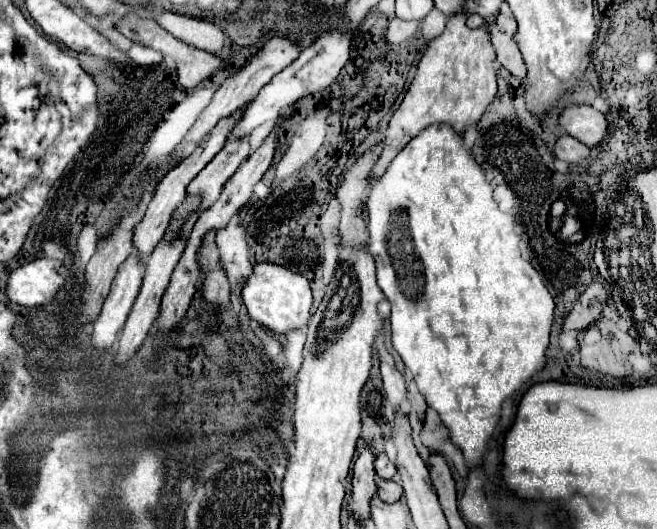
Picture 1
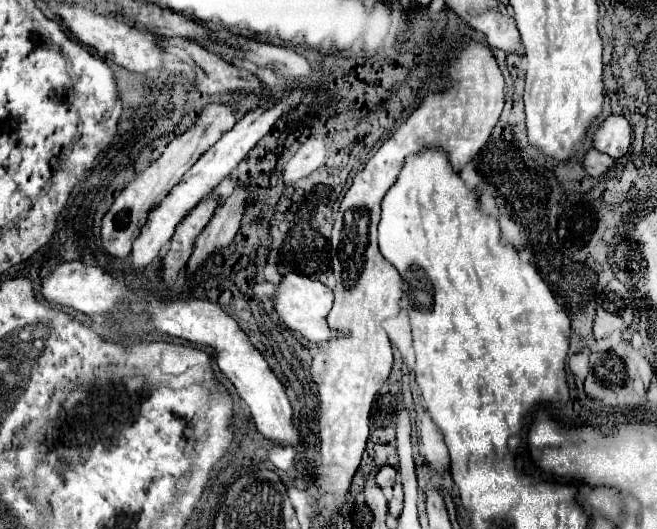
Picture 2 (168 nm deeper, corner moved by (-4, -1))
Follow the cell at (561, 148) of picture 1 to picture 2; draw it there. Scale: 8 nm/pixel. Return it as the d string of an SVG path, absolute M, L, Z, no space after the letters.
M591 148L591 150L585 154L583 164L585 164L585 170L587 170L593 178L599 178L599 176L607 174L607 172L615 166L615 160L611 160L607 154Z

